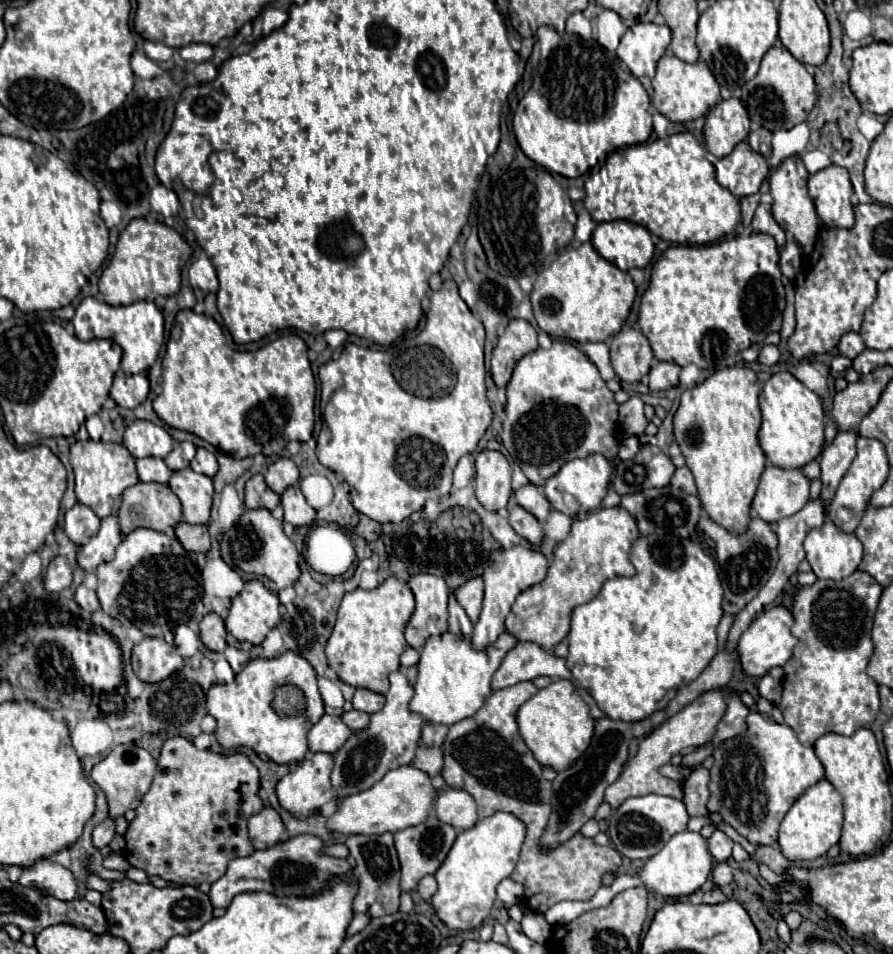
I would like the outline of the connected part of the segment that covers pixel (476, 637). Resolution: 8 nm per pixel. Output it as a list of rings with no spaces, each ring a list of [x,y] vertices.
[[[513,546],[511,550],[495,550],[489,556],[487,568],[483,572],[485,580],[485,598],[483,598],[483,612],[479,616],[479,622],[473,628],[471,644],[475,650],[485,650],[491,646],[503,632],[505,632],[505,618],[511,612],[511,604],[515,598],[525,592],[527,588],[543,582],[547,576],[547,560],[537,550],[527,550],[523,546]]]

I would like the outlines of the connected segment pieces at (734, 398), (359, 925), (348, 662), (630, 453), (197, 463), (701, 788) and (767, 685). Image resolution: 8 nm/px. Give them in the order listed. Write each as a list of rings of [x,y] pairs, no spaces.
[[[739,366],[723,368],[695,388],[685,390],[673,418],[675,440],[693,472],[703,510],[731,534],[747,530],[751,502],[765,470],[765,454],[757,440],[761,426],[759,392],[761,384],[753,370]]]
[[[357,914],[357,916],[351,920],[351,924],[347,926],[347,930],[345,930],[345,938],[351,938],[351,936],[357,934],[359,930],[363,930],[367,924],[369,924],[369,918],[363,918],[363,914]]]
[[[387,578],[375,590],[353,590],[343,596],[341,608],[337,612],[335,628],[325,646],[325,656],[329,666],[337,672],[339,680],[351,684],[353,688],[367,688],[377,694],[389,690],[389,674],[399,670],[399,656],[407,648],[403,638],[405,624],[415,610],[415,596],[411,588],[397,580]]]
[[[629,436],[629,438],[621,440],[621,444],[619,444],[619,458],[621,460],[631,460],[637,454],[639,446],[641,444],[639,444],[639,438],[637,436]]]
[[[197,448],[197,454],[191,462],[191,468],[199,474],[205,474],[209,478],[213,478],[217,474],[217,460],[211,452],[207,452],[205,448]]]
[[[697,766],[683,780],[683,804],[687,806],[689,816],[707,816],[707,800],[709,800],[709,770],[705,766]]]
[[[765,674],[759,682],[759,694],[767,698],[771,704],[779,704],[781,702],[781,684],[777,684],[769,674]]]

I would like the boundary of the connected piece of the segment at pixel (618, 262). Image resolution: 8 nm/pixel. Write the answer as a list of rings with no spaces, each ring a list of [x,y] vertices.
[[[627,220],[597,224],[591,242],[605,260],[621,270],[645,268],[655,250],[649,230]]]

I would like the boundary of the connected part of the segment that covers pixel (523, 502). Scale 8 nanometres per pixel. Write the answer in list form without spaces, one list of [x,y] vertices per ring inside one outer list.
[[[525,484],[519,490],[515,490],[515,500],[519,506],[523,506],[527,512],[531,512],[541,524],[547,522],[547,516],[551,512],[551,504],[541,488],[533,484]]]

